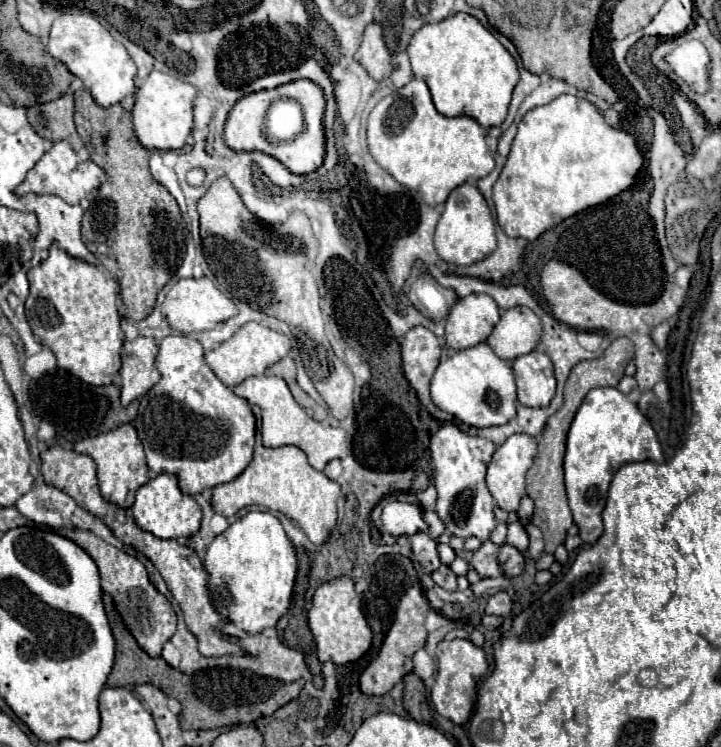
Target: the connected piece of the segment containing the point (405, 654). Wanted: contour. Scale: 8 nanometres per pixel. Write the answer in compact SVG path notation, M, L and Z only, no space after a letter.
M409 588L405 592L405 596L399 600L393 626L389 628L389 632L383 640L379 656L363 670L363 674L359 678L361 692L365 692L365 694L387 694L397 682L403 680L405 674L409 674L413 670L411 658L419 648L425 646L425 640L427 640L427 630L423 626L427 610L429 610L429 600L427 600L425 592L421 588Z

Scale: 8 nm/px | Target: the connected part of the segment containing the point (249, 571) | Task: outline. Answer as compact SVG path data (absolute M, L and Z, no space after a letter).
M253 510L219 534L205 556L209 596L215 610L249 634L275 626L291 604L297 556L281 522L263 510Z

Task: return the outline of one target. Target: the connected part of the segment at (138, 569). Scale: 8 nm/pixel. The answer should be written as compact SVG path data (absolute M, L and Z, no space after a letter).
M61 528L59 534L73 540L75 544L79 544L95 560L99 574L101 574L101 588L113 596L115 608L121 614L125 626L129 628L133 638L139 642L139 646L149 656L159 656L163 650L163 644L177 630L177 616L175 616L175 610L171 608L169 600L149 582L145 566L135 556L129 556L127 552L117 550L111 544L105 544L93 532L79 530L79 528Z

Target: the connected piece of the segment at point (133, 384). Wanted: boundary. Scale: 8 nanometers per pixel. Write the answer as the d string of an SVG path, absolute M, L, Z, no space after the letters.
M137 336L133 342L125 342L121 350L121 404L127 406L131 400L145 394L161 374L155 368L155 356L159 344L153 338Z

